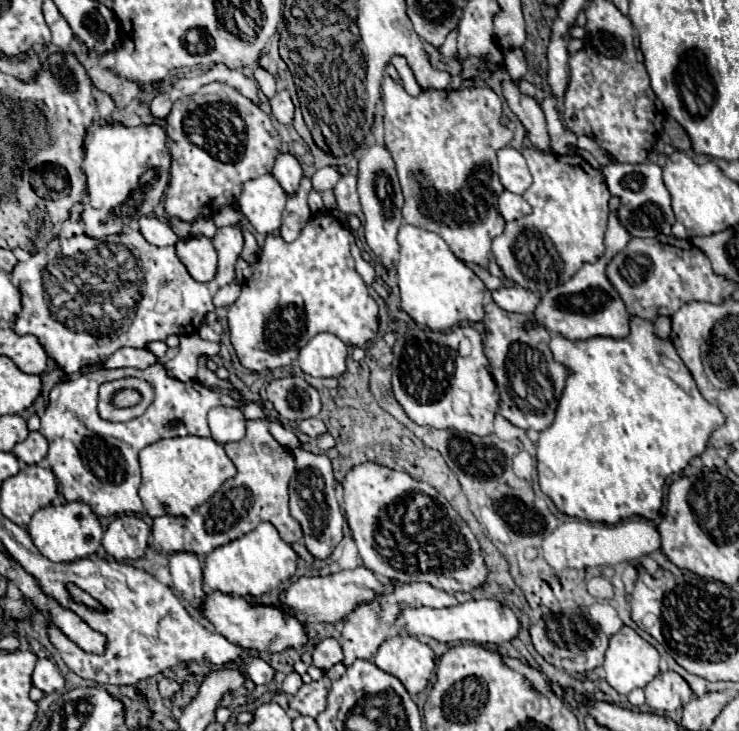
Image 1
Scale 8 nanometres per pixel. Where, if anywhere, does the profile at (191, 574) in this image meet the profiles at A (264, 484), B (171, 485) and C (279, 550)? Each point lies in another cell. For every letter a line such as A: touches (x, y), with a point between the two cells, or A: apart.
A: touches (186, 552)
B: apart
C: touches (202, 576)

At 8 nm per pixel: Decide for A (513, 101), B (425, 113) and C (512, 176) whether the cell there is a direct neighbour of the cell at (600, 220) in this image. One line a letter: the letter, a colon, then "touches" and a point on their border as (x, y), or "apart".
A: touches (539, 150)
B: touches (496, 237)
C: touches (528, 170)

